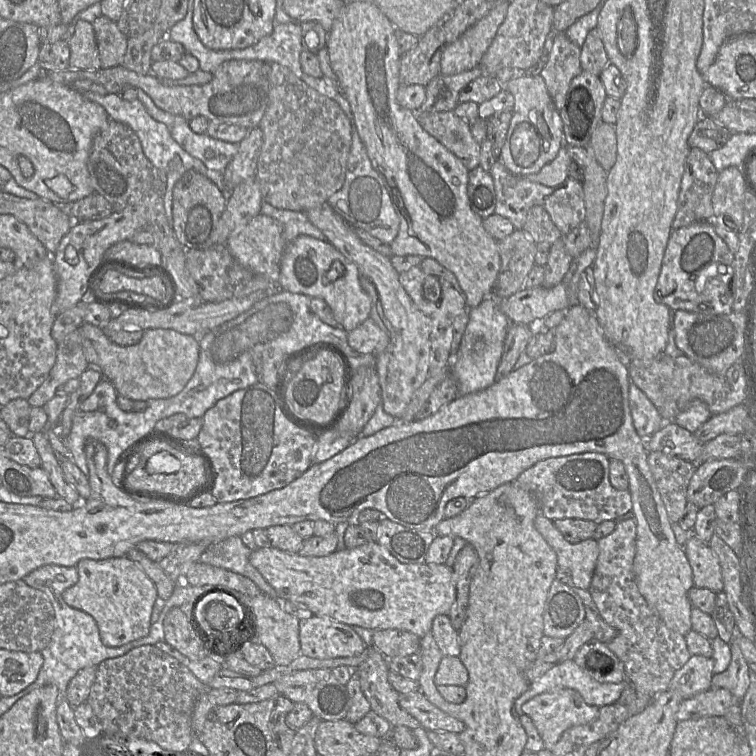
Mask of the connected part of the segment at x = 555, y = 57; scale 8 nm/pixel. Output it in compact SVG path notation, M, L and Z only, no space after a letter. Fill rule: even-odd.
M565 33L557 34L549 60L540 75L558 111L564 106L572 80L582 71L581 47L574 44Z

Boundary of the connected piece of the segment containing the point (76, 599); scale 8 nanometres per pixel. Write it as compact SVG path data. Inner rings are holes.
M127 556L104 560L82 559L76 568L78 582L63 592L63 600L70 607L93 617L105 646L120 647L149 634L157 590L138 563Z

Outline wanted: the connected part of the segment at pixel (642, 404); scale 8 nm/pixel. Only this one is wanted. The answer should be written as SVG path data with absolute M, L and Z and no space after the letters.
M630 381L629 406L633 425L642 439L651 437L666 422L648 397Z

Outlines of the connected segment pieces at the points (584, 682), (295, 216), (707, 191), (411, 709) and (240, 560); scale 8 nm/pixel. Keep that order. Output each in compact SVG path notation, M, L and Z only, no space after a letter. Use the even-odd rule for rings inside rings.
M568 660L551 668L535 682L530 684L515 702L518 716L524 714L522 705L533 697L555 689L570 688L576 690L588 705L601 708L618 701L628 680L619 683L600 683L594 680L574 660Z
M263 201L261 214L273 218L281 225L282 237L286 244L301 235L326 240L324 234L309 221L305 211L278 209Z
M690 148L681 180L677 212L672 228L678 229L694 222L709 222L714 215L712 195L718 171L709 155L698 148Z
M420 690L401 693L398 703L427 731L438 730L459 734L465 729L463 722L437 708Z
M233 536L208 546L200 556L199 561L245 576L253 581L263 594L270 598L276 598L275 590L251 565L249 561L251 552L239 536Z

